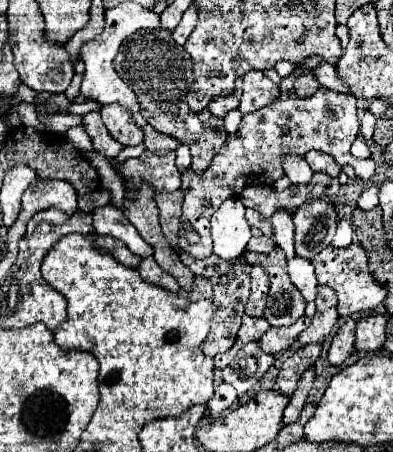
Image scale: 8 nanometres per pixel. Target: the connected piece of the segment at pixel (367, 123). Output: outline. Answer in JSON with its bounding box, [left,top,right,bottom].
[360,110,376,138]

